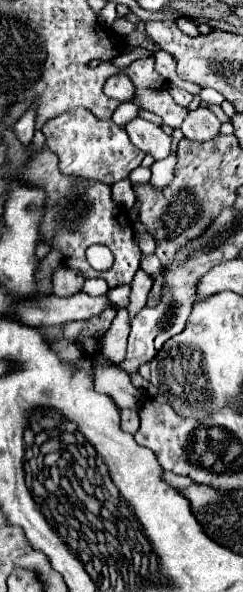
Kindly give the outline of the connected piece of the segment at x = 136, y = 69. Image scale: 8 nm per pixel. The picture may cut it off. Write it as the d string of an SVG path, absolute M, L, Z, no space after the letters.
M140 58L134 60L132 66L128 66L128 70L124 70L134 86L136 86L136 96L134 102L140 108L146 108L154 114L158 114L160 118L164 118L164 124L178 128L184 120L184 116L188 114L186 108L178 106L172 96L168 94L168 82L164 78L158 76L158 72L154 70L152 58Z

